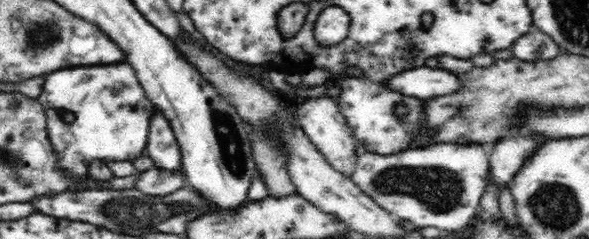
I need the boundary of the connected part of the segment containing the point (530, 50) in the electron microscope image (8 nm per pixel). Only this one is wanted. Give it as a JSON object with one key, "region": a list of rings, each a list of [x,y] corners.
{"region":[[[532,29],[527,34],[521,35],[510,47],[518,59],[536,61],[536,59],[552,59],[562,54],[559,47],[551,40],[549,35],[540,30]]]}

